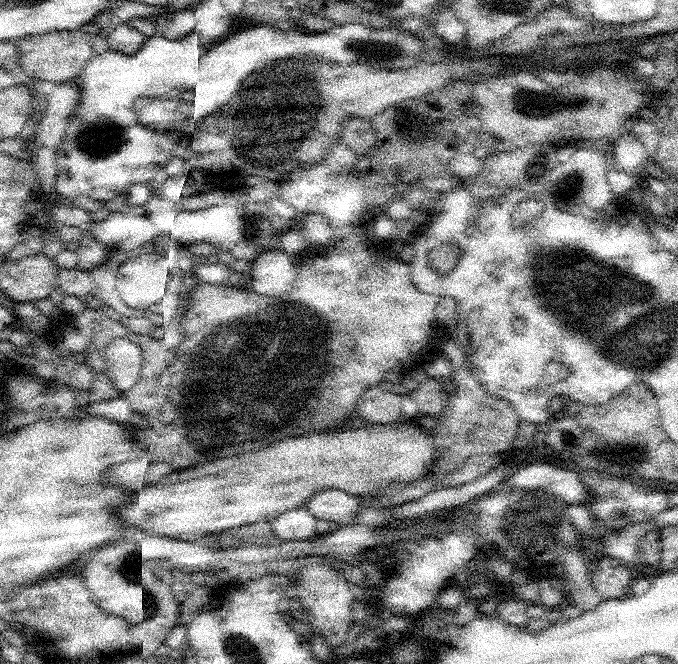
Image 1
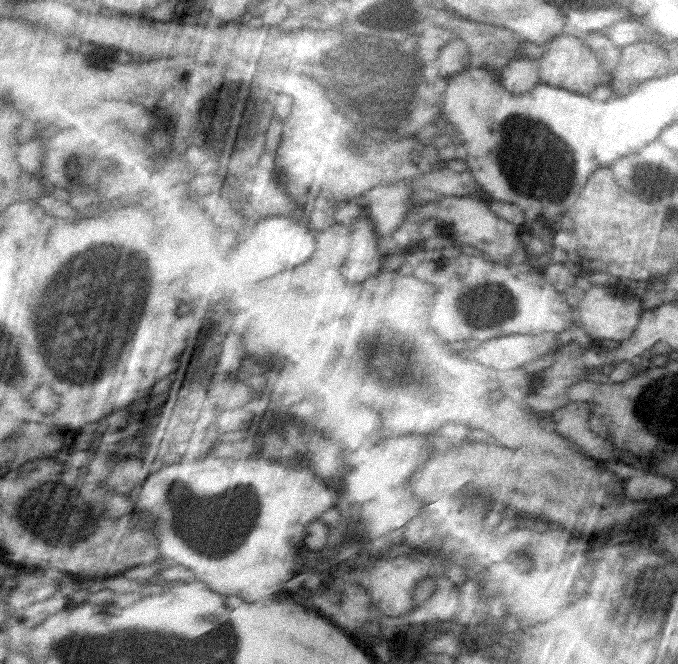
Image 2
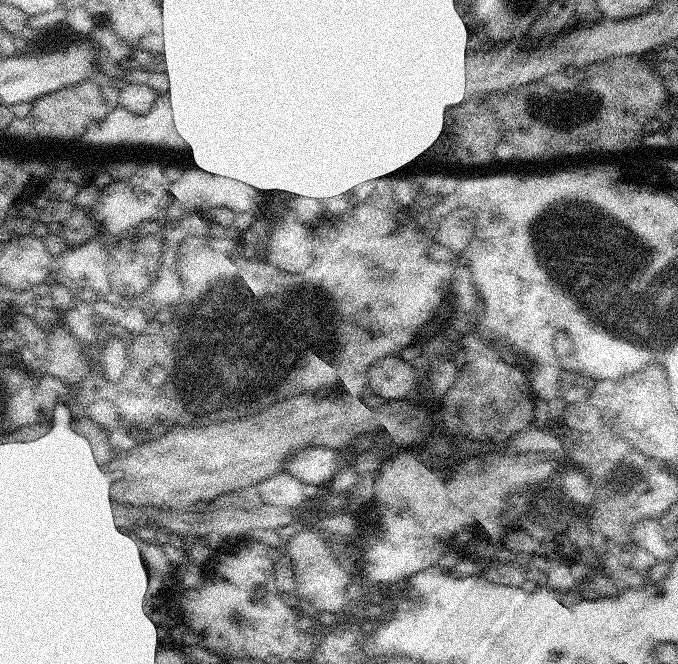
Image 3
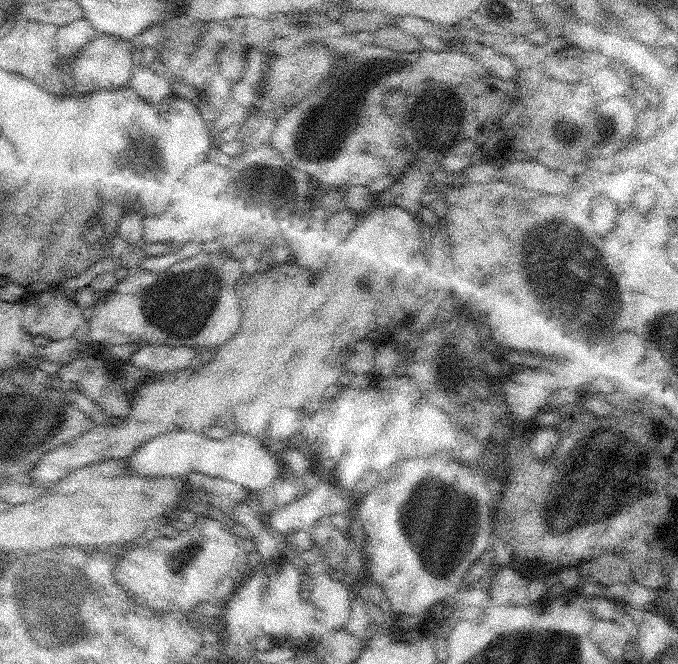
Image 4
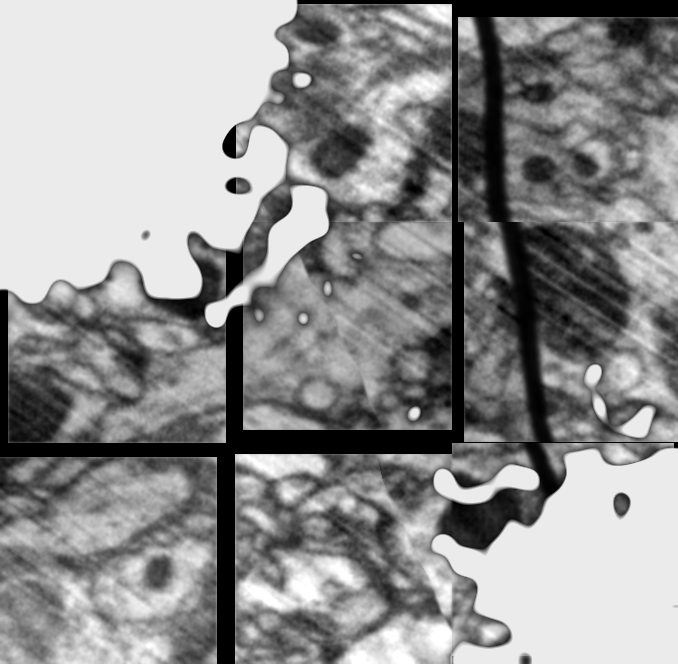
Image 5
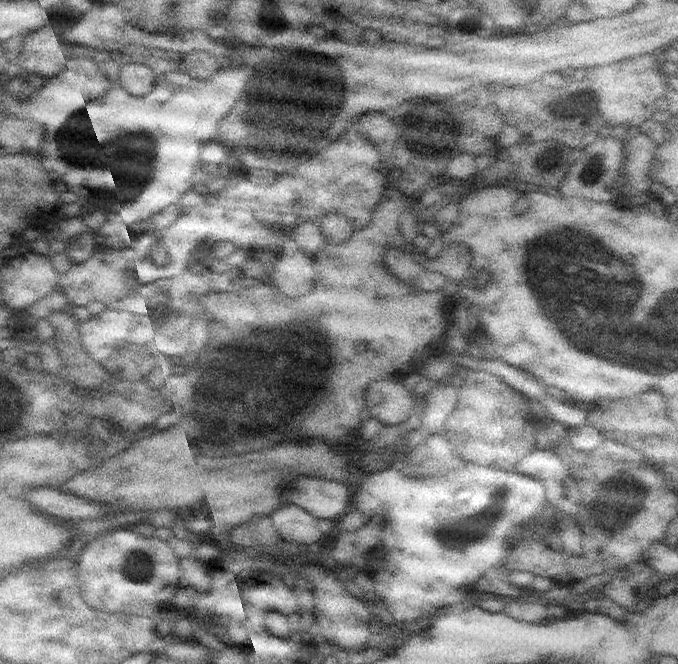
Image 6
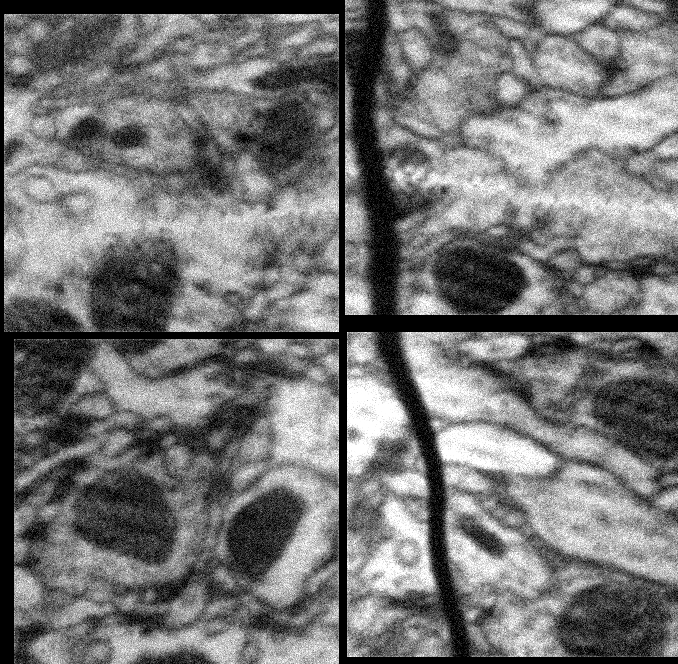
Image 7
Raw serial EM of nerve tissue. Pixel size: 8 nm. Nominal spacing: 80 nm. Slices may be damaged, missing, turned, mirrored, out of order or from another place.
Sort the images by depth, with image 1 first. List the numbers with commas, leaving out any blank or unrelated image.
1, 3, 6, 2, 5, 4, 7

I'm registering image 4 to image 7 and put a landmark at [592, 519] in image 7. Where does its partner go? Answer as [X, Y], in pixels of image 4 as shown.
[84, 512]

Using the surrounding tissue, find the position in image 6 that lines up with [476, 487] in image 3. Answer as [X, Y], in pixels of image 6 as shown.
[472, 510]

